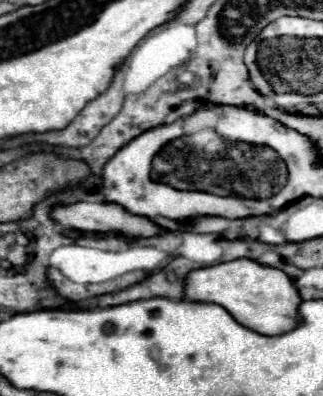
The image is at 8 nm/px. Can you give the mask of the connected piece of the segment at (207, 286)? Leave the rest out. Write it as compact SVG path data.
M239 258L199 270L191 270L183 282L183 294L189 302L211 302L223 306L239 324L267 336L283 334L297 326L297 306L301 304L295 282L281 270L263 266L255 260Z

